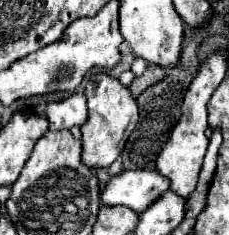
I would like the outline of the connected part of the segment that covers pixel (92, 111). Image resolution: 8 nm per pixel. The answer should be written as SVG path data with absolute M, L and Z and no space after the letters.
M96 74L88 80L86 90L88 98L88 120L82 124L82 164L88 168L106 168L122 152L130 132L138 124L138 106L136 98L130 94L128 86L122 86L118 78L108 74Z

